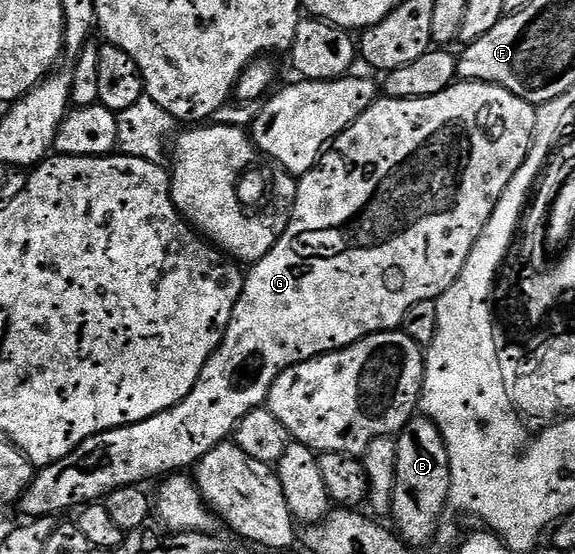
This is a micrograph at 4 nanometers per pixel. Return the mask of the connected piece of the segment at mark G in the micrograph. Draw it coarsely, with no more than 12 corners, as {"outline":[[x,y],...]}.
{"outline":[[488,82],[376,97],[298,179],[173,408],[20,498],[190,471],[281,372],[461,276],[535,138]]}

